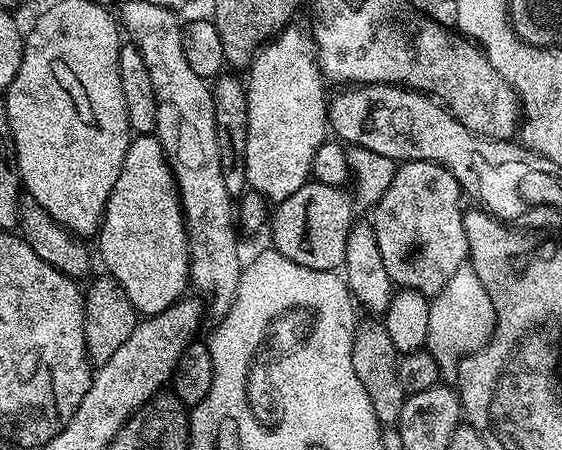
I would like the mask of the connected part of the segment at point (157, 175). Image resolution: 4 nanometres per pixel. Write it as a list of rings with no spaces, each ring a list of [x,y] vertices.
[[[137,135],[130,140],[127,147],[127,155],[123,159],[123,167],[119,171],[119,179],[115,179],[115,187],[111,191],[111,195],[107,199],[107,207],[105,208],[105,217],[101,221],[99,230],[99,238],[101,237],[101,261],[106,265],[108,276],[115,278],[123,287],[123,291],[127,291],[127,299],[131,299],[133,308],[141,315],[152,315],[161,313],[167,307],[176,305],[178,301],[186,296],[185,288],[190,288],[189,279],[189,240],[185,238],[185,217],[181,213],[181,197],[177,193],[177,184],[173,178],[173,172],[169,170],[169,164],[165,158],[165,152],[161,146],[161,142],[153,135]]]

